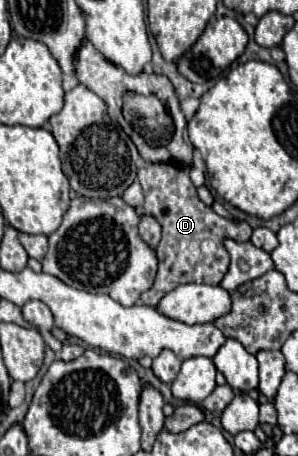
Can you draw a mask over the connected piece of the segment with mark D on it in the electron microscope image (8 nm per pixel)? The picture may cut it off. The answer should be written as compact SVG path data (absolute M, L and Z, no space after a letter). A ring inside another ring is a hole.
M150 163L148 167L142 167L138 171L138 181L144 189L146 203L144 203L144 213L156 217L162 225L162 241L156 247L158 253L158 275L154 281L154 287L144 291L140 301L144 305L156 307L158 301L176 289L182 283L210 283L210 285L220 285L224 279L228 265L230 265L230 255L222 245L224 237L230 237L238 243L250 241L252 227L246 221L232 223L230 219L224 219L214 213L212 207L204 205L196 193L196 187L190 181L188 169L172 163ZM202 241L214 241L216 251L212 255L204 255L200 245Z

